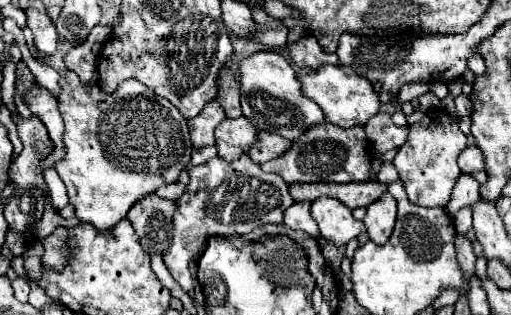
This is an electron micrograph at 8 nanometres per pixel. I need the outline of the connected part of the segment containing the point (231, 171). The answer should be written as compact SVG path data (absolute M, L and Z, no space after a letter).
M249 155L231 163L217 157L207 165L193 167L189 177L191 181L185 193L177 199L179 209L173 217L173 243L163 255L163 261L175 281L187 293L193 293L189 261L193 255L205 249L205 243L211 235L245 235L261 225L281 223L285 209L293 205L295 199L291 197L289 185L283 181L283 177L275 173L263 173L259 163L255 163Z

